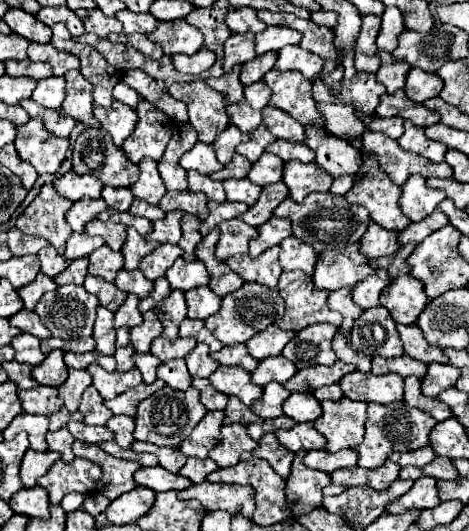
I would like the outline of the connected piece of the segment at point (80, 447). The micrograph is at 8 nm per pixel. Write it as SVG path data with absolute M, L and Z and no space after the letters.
M74 441L72 451L76 457L86 457L102 467L102 479L98 483L98 491L102 495L106 495L110 501L114 501L122 493L136 489L134 473L140 469L140 463L116 459L116 457L104 453L98 445L88 445L84 441Z

